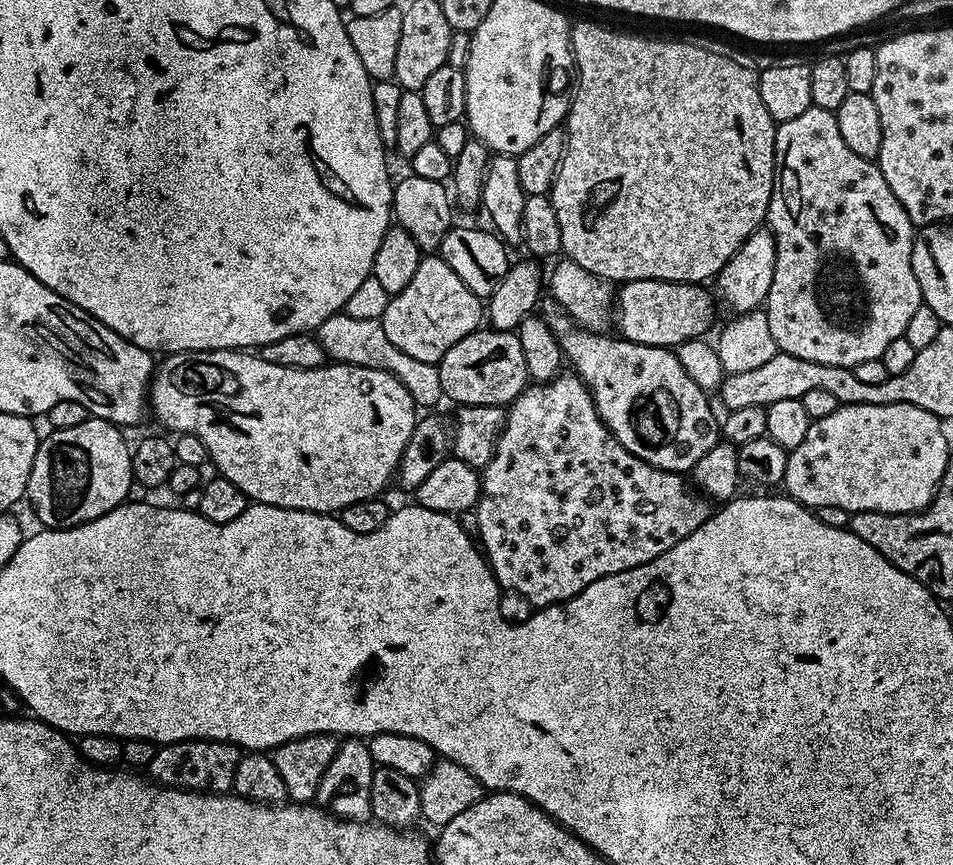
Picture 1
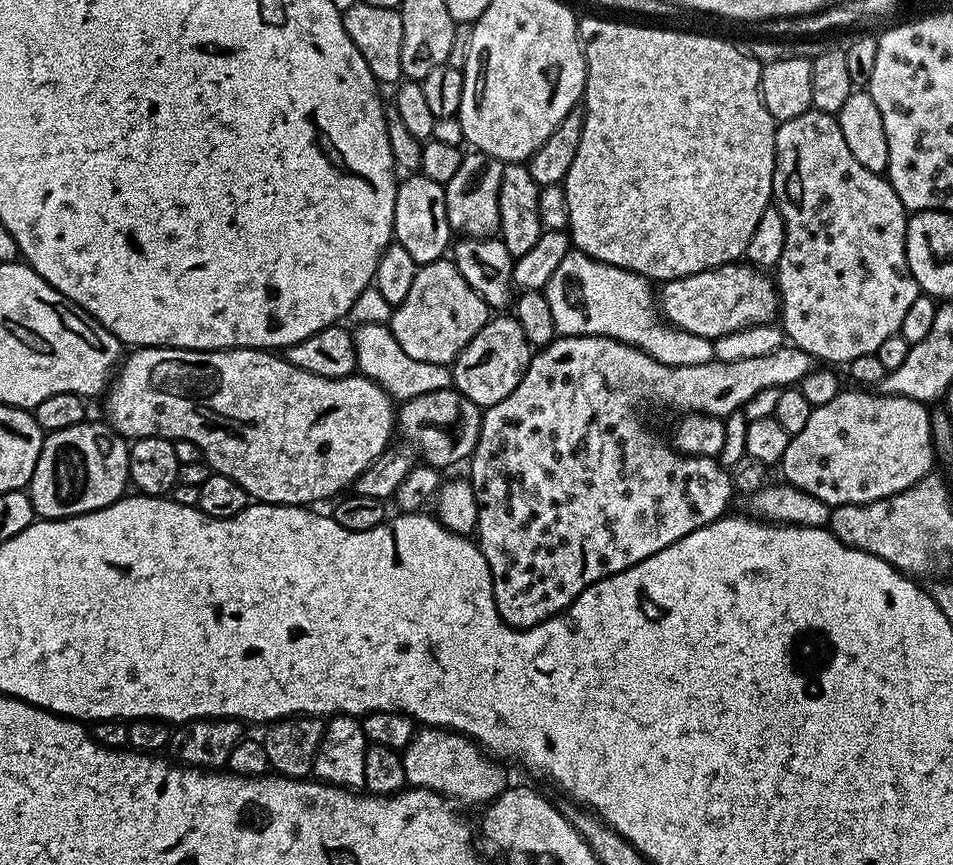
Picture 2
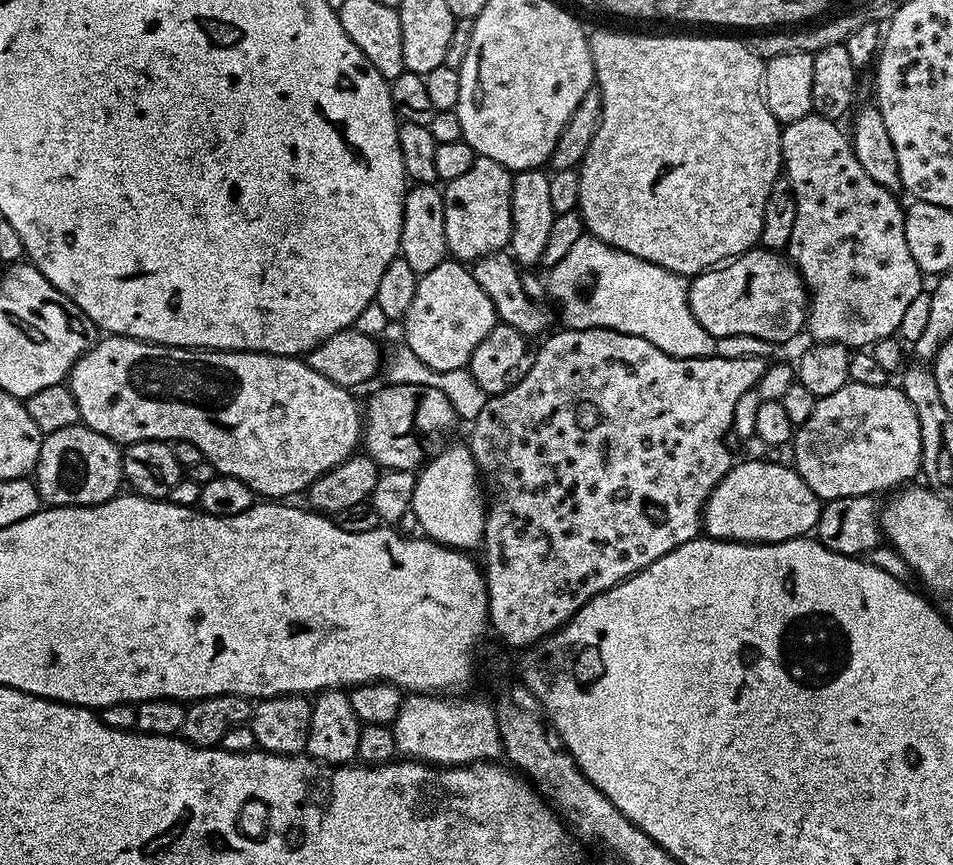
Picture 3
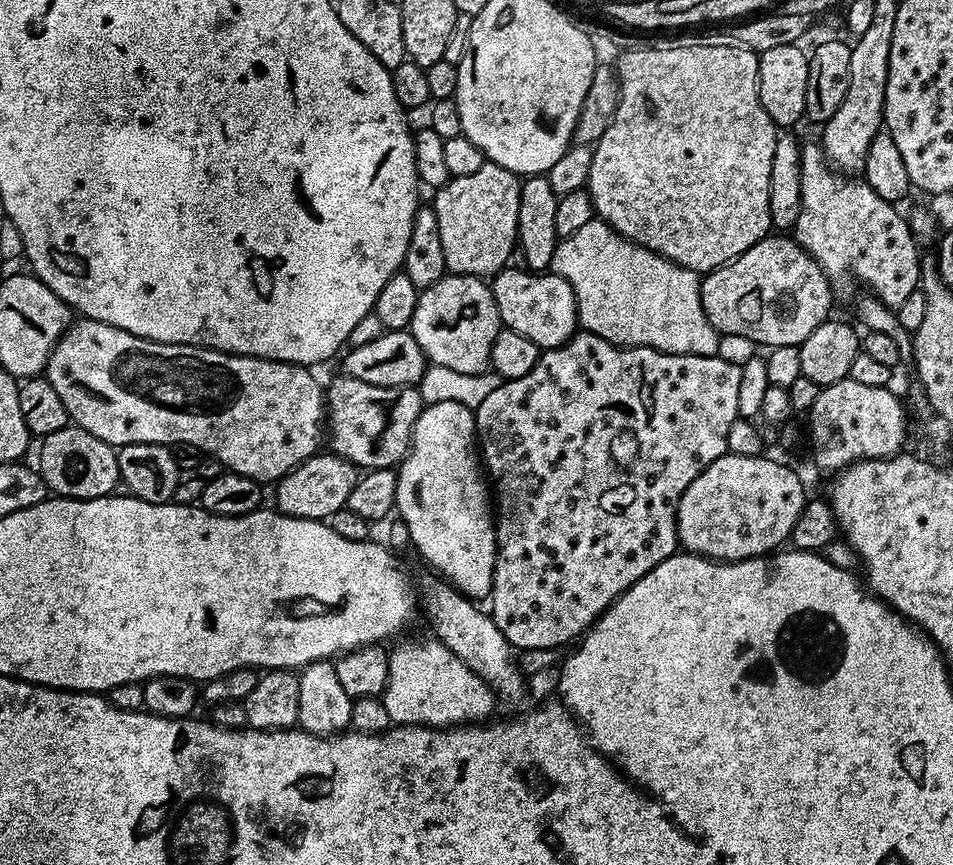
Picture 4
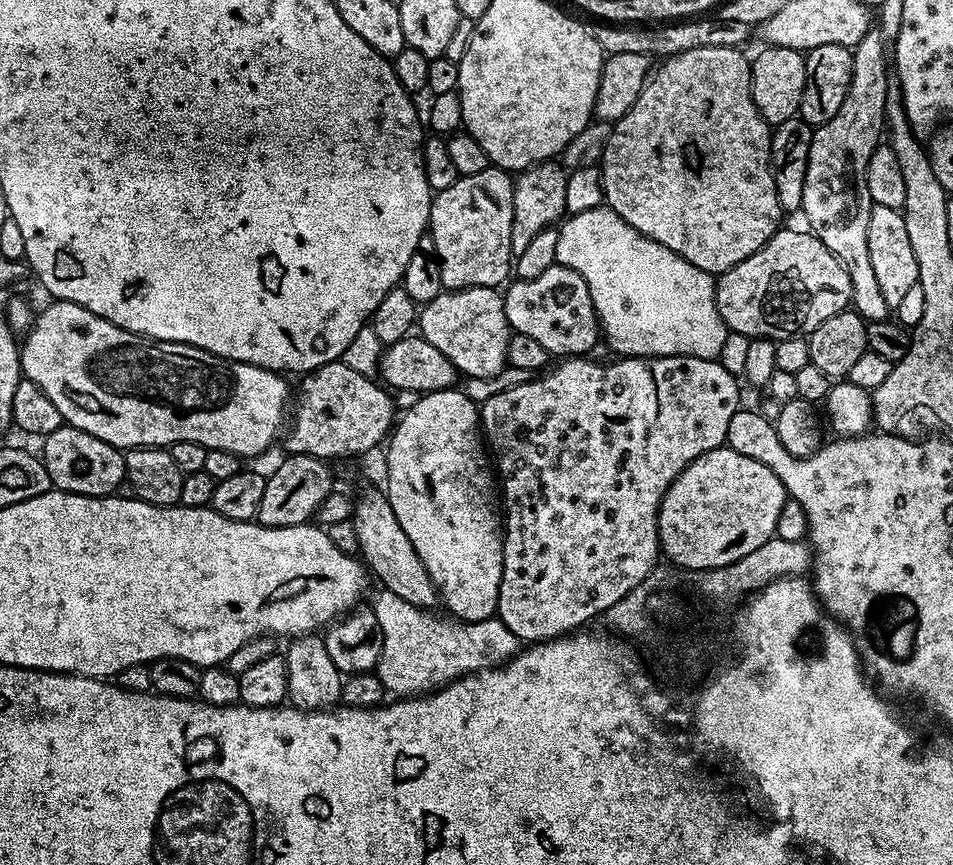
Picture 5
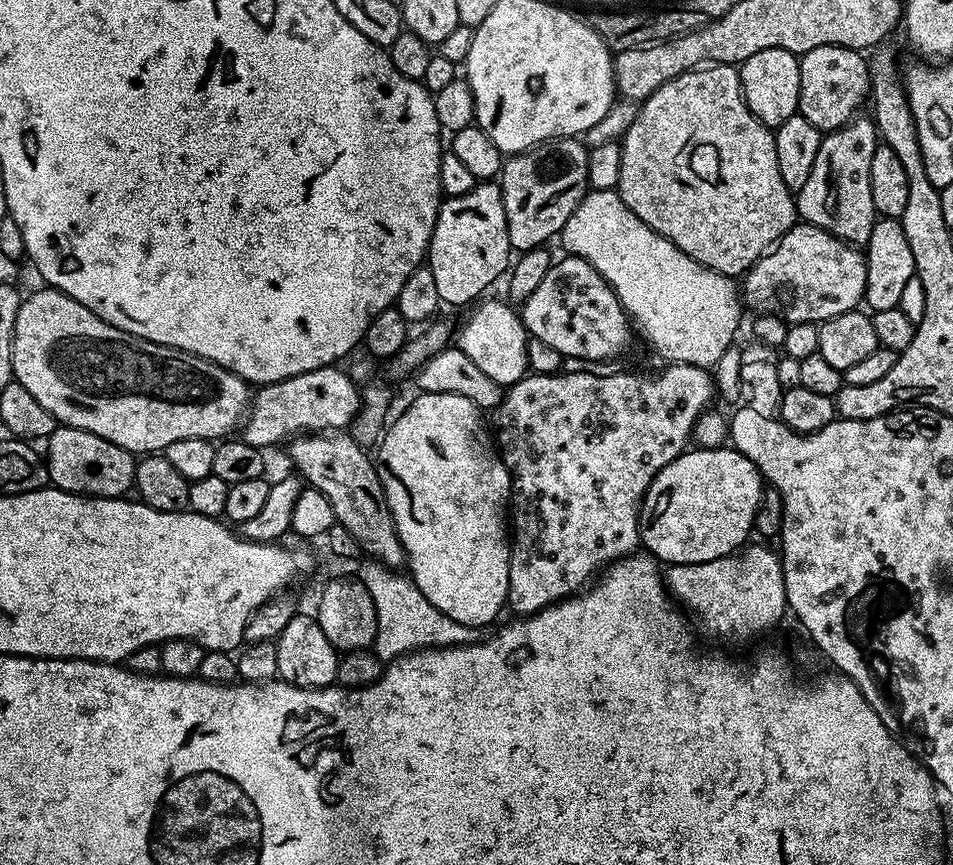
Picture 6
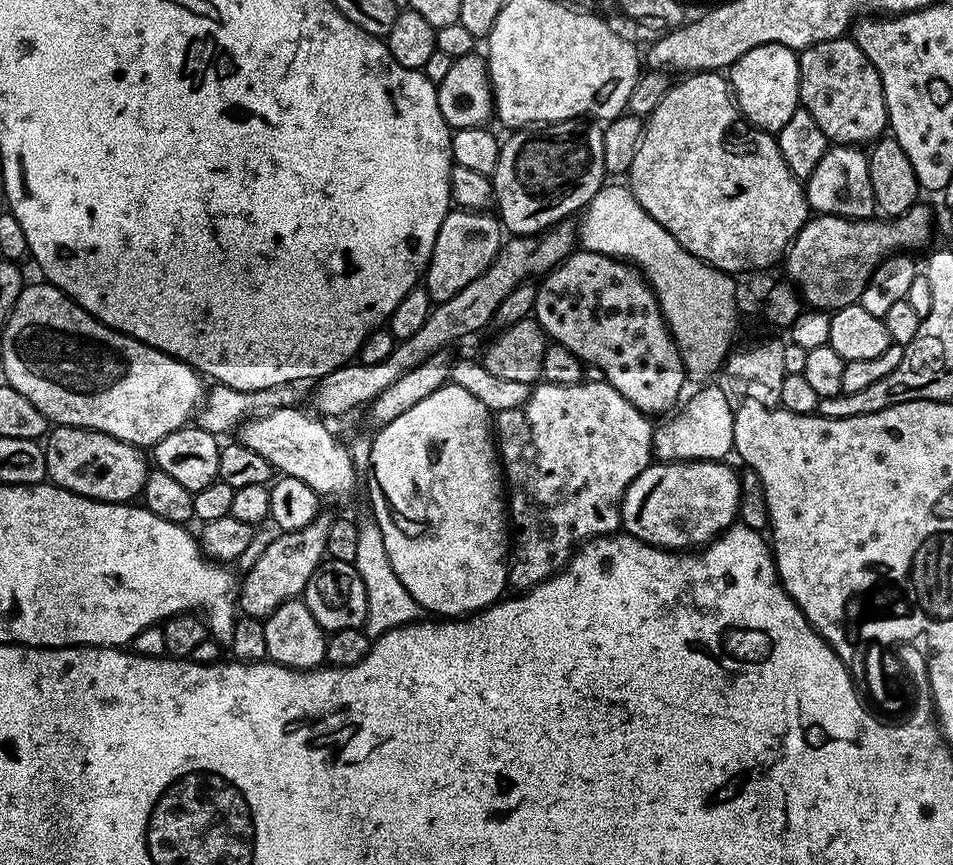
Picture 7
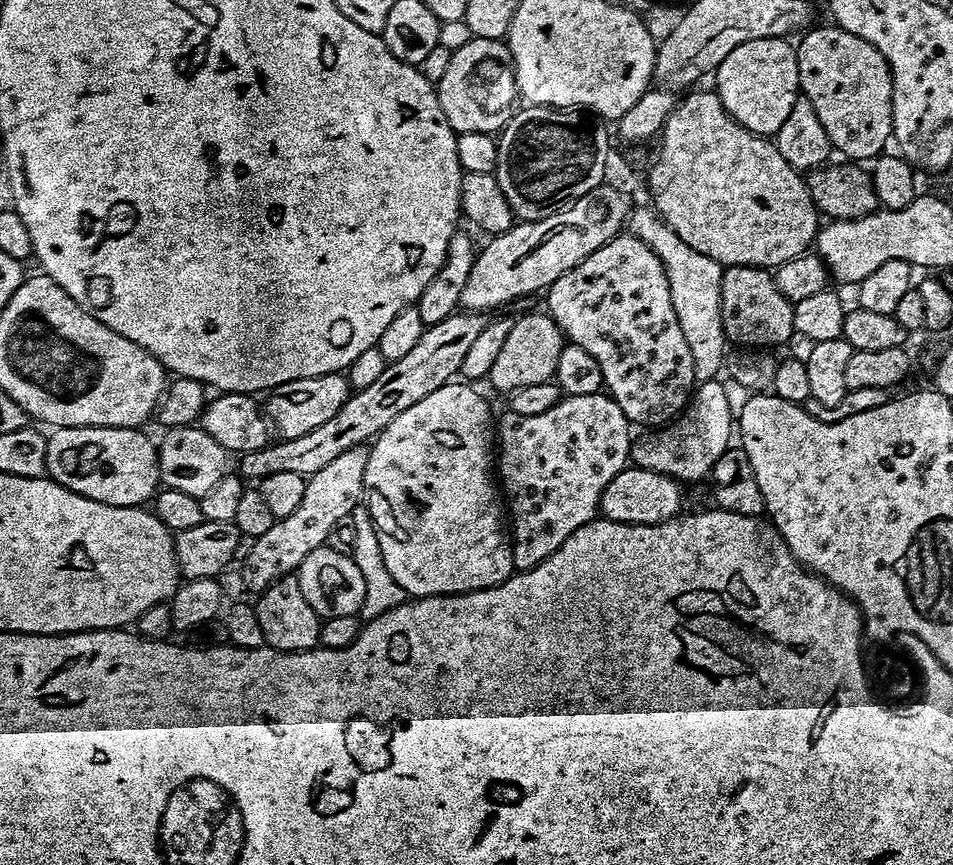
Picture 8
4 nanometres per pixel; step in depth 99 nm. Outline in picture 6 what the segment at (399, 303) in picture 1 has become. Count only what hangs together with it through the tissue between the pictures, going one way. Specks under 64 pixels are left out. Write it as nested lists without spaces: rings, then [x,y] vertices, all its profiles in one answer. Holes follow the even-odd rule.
[[[481,299],[471,309],[473,312],[468,316],[468,325],[465,326],[460,340],[458,336],[458,346],[468,355],[470,362],[474,362],[478,370],[482,370],[482,374],[494,378],[494,382],[511,386],[524,379],[529,371],[527,346],[530,337],[524,328],[521,313],[511,303],[503,299],[488,299]]]

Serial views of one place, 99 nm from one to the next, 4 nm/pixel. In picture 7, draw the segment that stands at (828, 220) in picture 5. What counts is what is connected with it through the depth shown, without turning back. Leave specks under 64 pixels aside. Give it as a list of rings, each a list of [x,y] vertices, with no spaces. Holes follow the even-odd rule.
[[[838,144],[822,154],[822,162],[806,177],[808,207],[822,216],[841,216],[847,220],[867,220],[877,211],[874,186],[870,186],[868,152],[863,147]]]

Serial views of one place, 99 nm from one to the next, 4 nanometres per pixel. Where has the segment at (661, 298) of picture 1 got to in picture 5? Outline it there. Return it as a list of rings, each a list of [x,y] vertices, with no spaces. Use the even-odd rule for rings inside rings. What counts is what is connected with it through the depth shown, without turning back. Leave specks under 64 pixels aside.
[[[781,226],[758,251],[750,254],[750,258],[719,273],[716,280],[716,305],[729,333],[749,338],[767,338],[773,342],[785,336],[807,337],[818,326],[822,326],[826,318],[834,318],[834,314],[845,311],[851,305],[850,274],[846,274],[842,262],[838,262],[838,258],[834,258],[834,254],[822,246],[817,236],[813,236],[811,231],[803,231]]]

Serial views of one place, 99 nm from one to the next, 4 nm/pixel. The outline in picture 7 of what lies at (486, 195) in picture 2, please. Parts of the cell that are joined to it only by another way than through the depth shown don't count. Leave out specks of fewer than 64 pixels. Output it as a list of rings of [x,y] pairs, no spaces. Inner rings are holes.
[[[452,210],[442,222],[438,238],[434,242],[432,256],[422,277],[423,287],[427,288],[428,296],[436,304],[454,298],[458,290],[466,290],[466,286],[474,282],[474,278],[481,276],[500,253],[502,225],[495,215],[488,215],[487,211]]]

